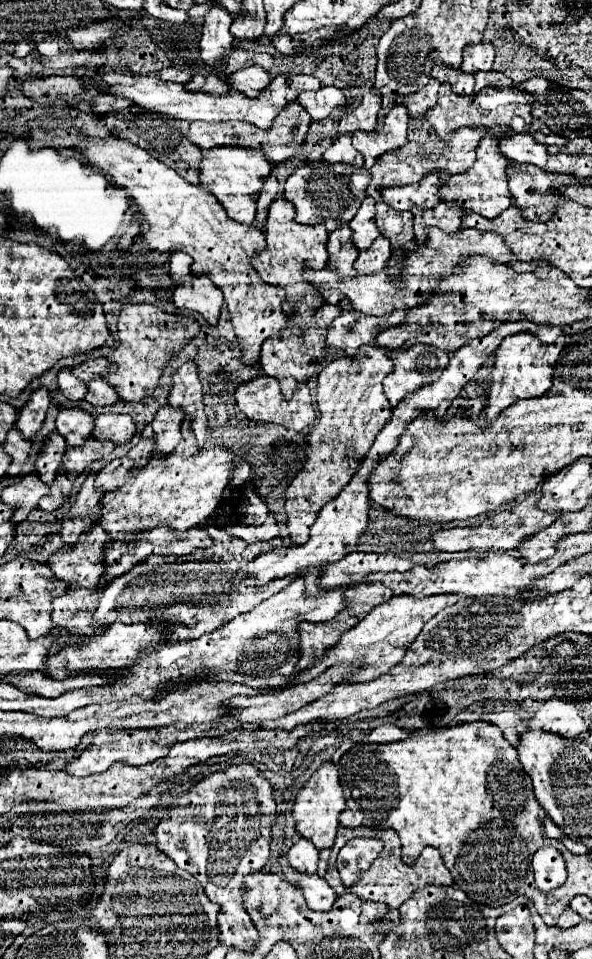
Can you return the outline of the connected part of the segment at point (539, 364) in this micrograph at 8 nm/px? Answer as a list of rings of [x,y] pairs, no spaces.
[[[517,332],[507,336],[495,352],[495,368],[491,374],[491,388],[489,388],[487,406],[485,406],[487,418],[493,420],[503,408],[511,406],[515,400],[543,396],[551,388],[553,366],[561,350],[563,350],[563,338],[559,338],[555,344],[543,344],[531,332]]]

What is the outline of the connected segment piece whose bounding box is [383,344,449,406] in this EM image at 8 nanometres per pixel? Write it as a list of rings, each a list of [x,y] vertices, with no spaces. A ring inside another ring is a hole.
[[[413,344],[405,352],[391,352],[393,372],[385,376],[383,388],[391,406],[397,406],[405,396],[417,392],[441,376],[449,364],[449,356],[429,344]]]

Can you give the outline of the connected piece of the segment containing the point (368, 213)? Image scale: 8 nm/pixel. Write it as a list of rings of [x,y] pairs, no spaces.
[[[367,196],[363,200],[363,204],[359,206],[355,218],[349,222],[349,228],[353,228],[353,242],[359,250],[369,248],[373,244],[373,240],[379,236],[373,214],[375,214],[375,200],[371,196]]]

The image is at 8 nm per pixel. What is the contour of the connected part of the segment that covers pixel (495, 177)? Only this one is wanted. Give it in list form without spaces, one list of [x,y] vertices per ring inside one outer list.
[[[485,136],[481,140],[481,144],[477,146],[477,160],[473,164],[473,168],[469,168],[469,172],[461,172],[461,174],[449,174],[449,172],[439,172],[439,192],[441,198],[455,200],[463,210],[471,210],[477,212],[485,218],[497,218],[505,208],[511,206],[511,196],[509,196],[509,188],[507,188],[507,158],[501,154],[497,140],[493,140],[493,136]]]

